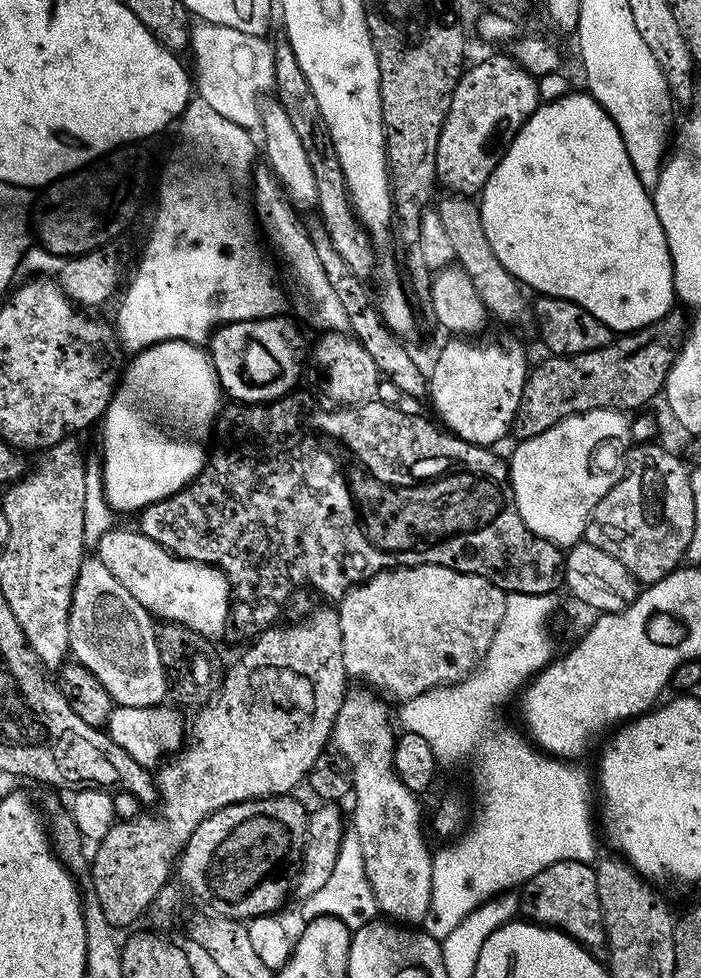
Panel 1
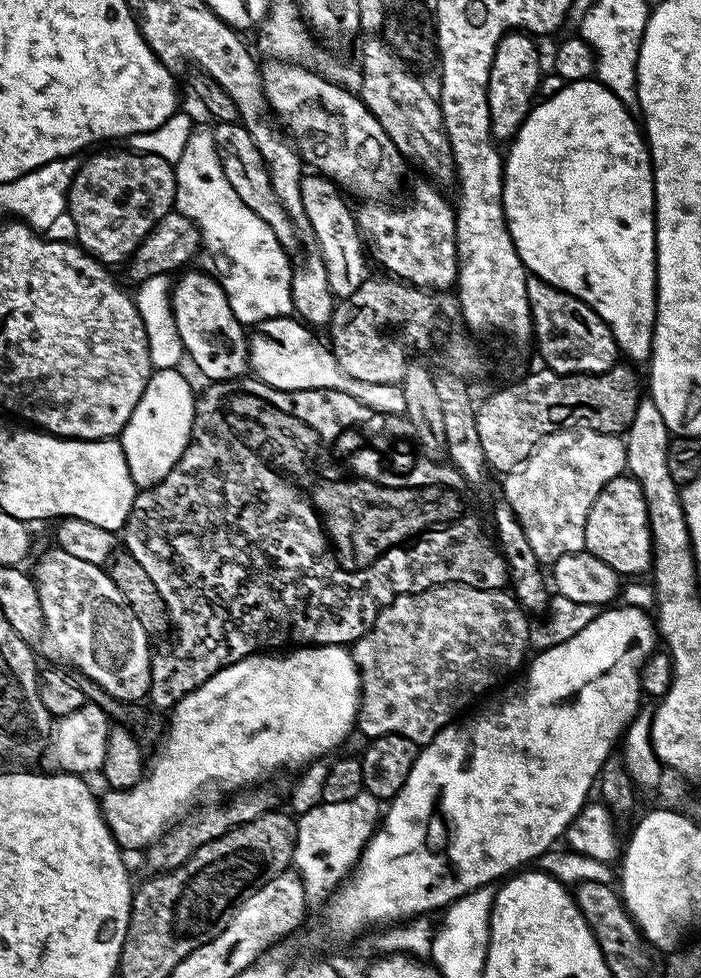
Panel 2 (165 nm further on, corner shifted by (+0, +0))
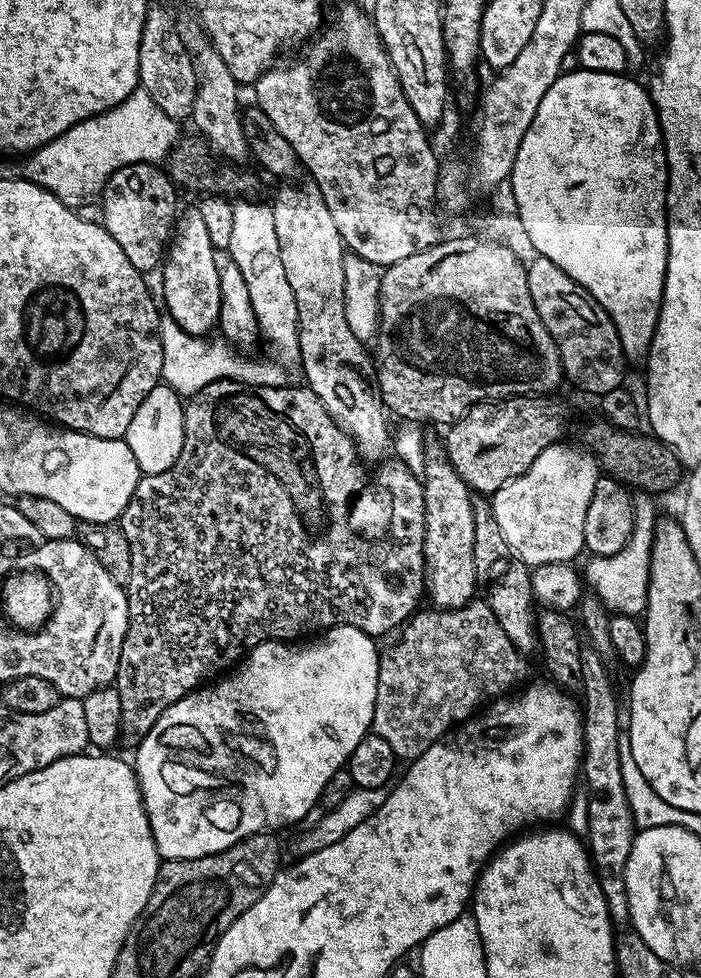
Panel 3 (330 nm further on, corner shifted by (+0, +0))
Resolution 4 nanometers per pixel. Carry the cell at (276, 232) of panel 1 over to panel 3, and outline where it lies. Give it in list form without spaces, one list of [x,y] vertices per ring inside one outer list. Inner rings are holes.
[[[207,39],[191,41],[190,48],[194,53],[194,63],[199,76],[199,84],[196,89],[196,101],[192,107],[191,123],[196,123],[196,128],[201,137],[206,141],[209,148],[216,153],[217,157],[228,162],[244,162],[248,160],[250,153],[248,143],[242,130],[242,104],[236,101],[238,85],[236,79],[226,70],[226,62],[222,62],[219,54],[212,49]]]

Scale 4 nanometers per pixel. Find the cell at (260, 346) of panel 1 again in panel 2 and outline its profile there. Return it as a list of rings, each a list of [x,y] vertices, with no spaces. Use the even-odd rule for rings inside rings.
[[[188,271],[180,274],[182,276],[177,282],[175,280],[171,289],[172,313],[185,355],[191,358],[199,372],[211,383],[239,379],[250,368],[247,331],[234,318],[219,281],[209,273]]]

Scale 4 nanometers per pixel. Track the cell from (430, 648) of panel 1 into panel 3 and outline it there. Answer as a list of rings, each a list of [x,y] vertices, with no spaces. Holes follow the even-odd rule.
[[[473,598],[469,604],[463,604],[460,608],[431,611],[432,612],[423,612],[423,610],[417,611],[415,615],[399,629],[398,635],[395,637],[395,639],[397,638],[396,645],[394,645],[388,653],[385,651],[380,658],[378,690],[376,691],[376,701],[374,702],[374,718],[372,719],[371,731],[375,733],[375,735],[386,738],[386,742],[390,742],[390,746],[394,750],[396,757],[404,762],[415,760],[416,757],[421,756],[435,740],[441,739],[445,734],[451,733],[457,725],[469,719],[469,717],[479,709],[476,708],[479,704],[484,706],[493,698],[503,697],[505,693],[507,693],[504,691],[524,672],[525,657],[516,649],[514,642],[510,642],[510,638],[506,638],[506,630],[502,630],[502,626],[498,624],[498,618],[494,618],[494,610],[490,610],[487,600],[483,598]]]

